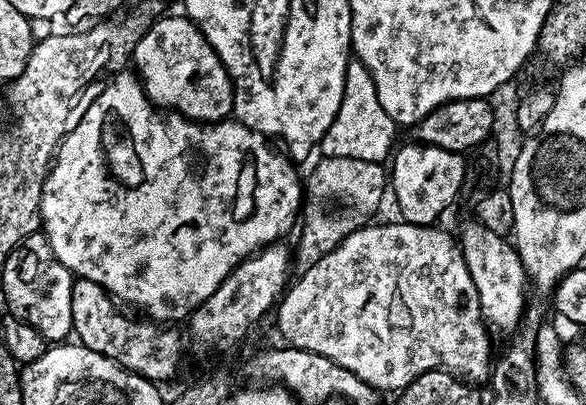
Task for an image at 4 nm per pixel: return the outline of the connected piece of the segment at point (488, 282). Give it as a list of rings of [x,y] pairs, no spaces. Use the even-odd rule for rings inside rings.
[[[470,222],[462,232],[459,232],[459,243],[462,252],[465,253],[465,261],[471,270],[475,288],[488,319],[490,316],[501,328],[516,329],[522,323],[523,313],[527,308],[525,305],[527,273],[516,247],[502,233],[493,232],[487,226],[476,222]]]

